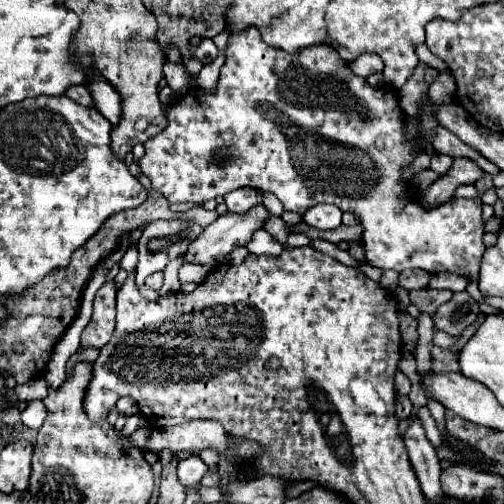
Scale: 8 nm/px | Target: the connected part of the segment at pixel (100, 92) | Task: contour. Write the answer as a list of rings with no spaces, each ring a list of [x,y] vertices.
[[[92,73],[92,77],[90,77],[90,93],[92,93],[96,109],[112,125],[116,125],[120,121],[120,115],[122,115],[122,111],[120,111],[120,95],[114,93],[114,89],[98,73]]]

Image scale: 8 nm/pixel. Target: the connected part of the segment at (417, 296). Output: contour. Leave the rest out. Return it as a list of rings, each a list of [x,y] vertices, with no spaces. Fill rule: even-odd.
[[[418,289],[418,291],[410,291],[410,301],[412,305],[418,307],[420,313],[428,313],[434,315],[436,309],[450,301],[452,291],[440,291],[440,289]]]

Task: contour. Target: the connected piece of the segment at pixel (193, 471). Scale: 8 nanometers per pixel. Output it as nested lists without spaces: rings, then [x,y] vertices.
[[[190,455],[178,463],[177,476],[180,483],[184,483],[184,487],[194,487],[202,481],[202,477],[208,471],[214,471],[214,469],[206,465],[198,455]]]

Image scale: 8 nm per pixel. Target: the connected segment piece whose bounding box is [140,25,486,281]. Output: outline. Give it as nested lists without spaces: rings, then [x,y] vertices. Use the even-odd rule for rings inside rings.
[[[254,25],[230,35],[224,55],[226,61],[218,79],[218,87],[214,91],[204,91],[200,87],[188,89],[184,97],[168,107],[168,125],[164,131],[144,143],[146,153],[140,159],[140,167],[156,191],[160,191],[170,203],[192,201],[202,205],[204,201],[214,199],[216,195],[226,195],[238,187],[252,187],[262,193],[274,193],[286,211],[296,213],[306,213],[318,203],[330,203],[360,217],[360,223],[366,231],[366,235],[362,235],[366,261],[370,265],[394,271],[450,271],[466,277],[468,281],[478,281],[480,255],[486,251],[482,243],[482,201],[454,197],[434,209],[426,209],[418,201],[412,181],[402,179],[402,171],[414,161],[418,139],[404,137],[406,115],[400,107],[396,89],[368,85],[364,77],[358,77],[350,71],[348,63],[338,55],[338,51],[334,51],[332,45],[322,43],[290,55],[284,49],[266,45],[258,33],[258,27]],[[354,119],[358,121],[356,125],[352,125]],[[312,137],[318,151],[324,155],[320,157],[320,165],[316,169],[314,165],[304,169],[306,145],[308,139],[312,141]],[[218,149],[226,149],[230,155],[224,169],[212,169],[212,157]],[[328,153],[338,155],[330,161]]]

